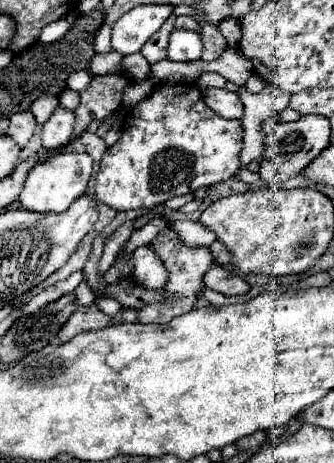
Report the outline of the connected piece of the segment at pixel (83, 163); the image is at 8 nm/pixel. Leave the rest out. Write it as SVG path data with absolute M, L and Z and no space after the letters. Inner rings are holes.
M57 152L33 166L23 184L19 202L23 210L31 212L63 212L87 190L93 172L93 158L83 152Z

